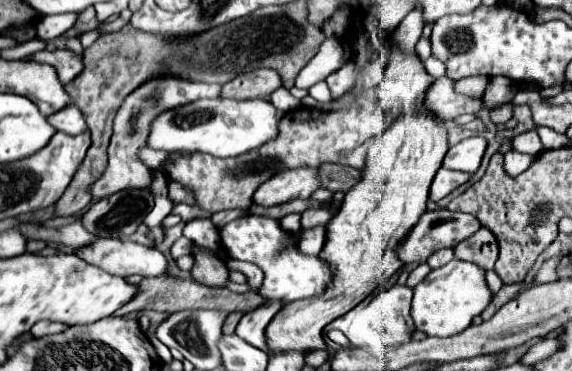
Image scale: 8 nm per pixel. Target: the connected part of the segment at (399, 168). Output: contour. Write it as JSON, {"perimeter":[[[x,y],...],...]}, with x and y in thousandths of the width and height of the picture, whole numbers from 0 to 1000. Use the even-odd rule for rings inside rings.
{"perimeter":[[[684,121],[680,132],[684,154],[663,235],[663,272],[666,288],[691,305],[694,321],[663,369],[663,412],[645,423],[645,439],[631,461],[631,488],[603,520],[593,574],[572,606],[572,639],[558,693],[586,720],[586,752],[579,752],[579,779],[572,774],[565,795],[495,822],[463,887],[470,951],[523,946],[533,957],[551,941],[572,941],[565,919],[568,876],[614,838],[705,720],[705,704],[691,687],[691,666],[698,666],[698,644],[726,612],[733,580],[747,569],[753,488],[781,412],[781,358],[771,326],[743,310],[736,294],[740,256],[757,224],[757,208],[743,191],[726,143],[705,148]]]}

